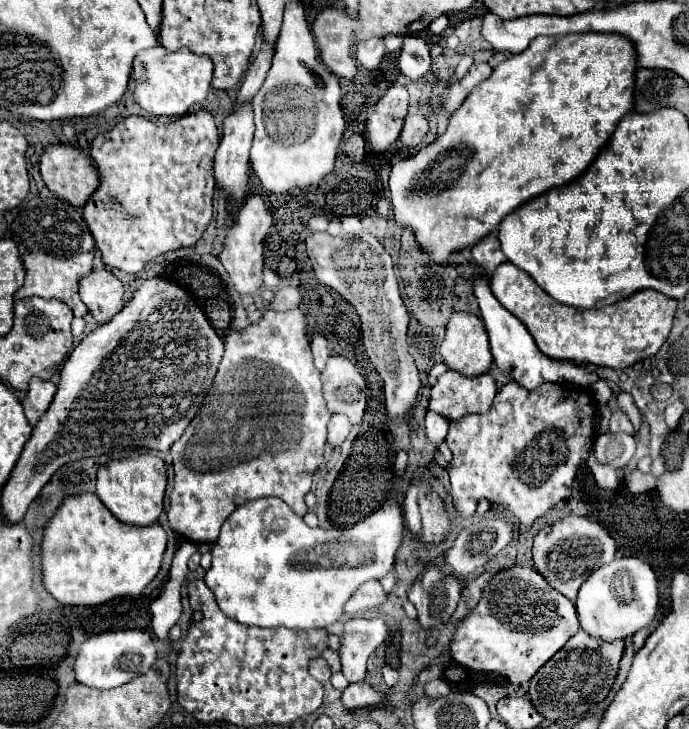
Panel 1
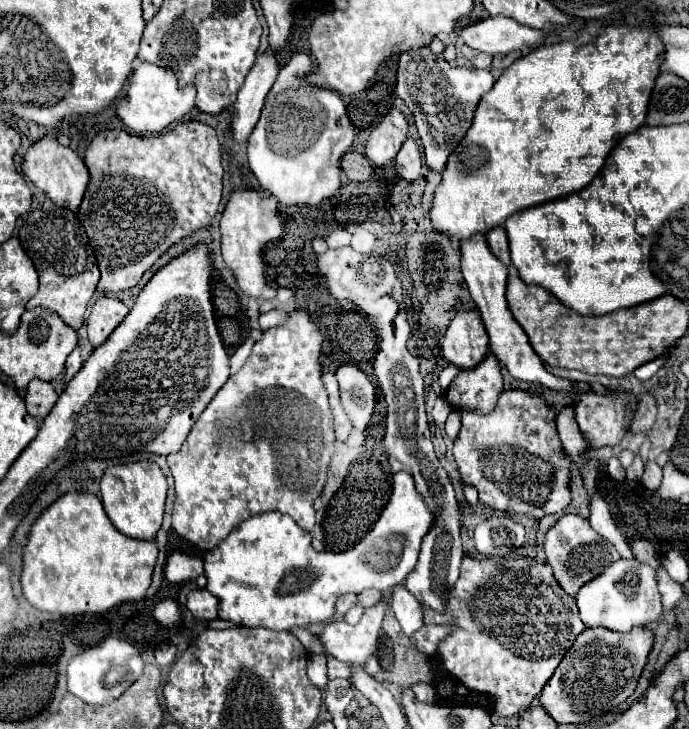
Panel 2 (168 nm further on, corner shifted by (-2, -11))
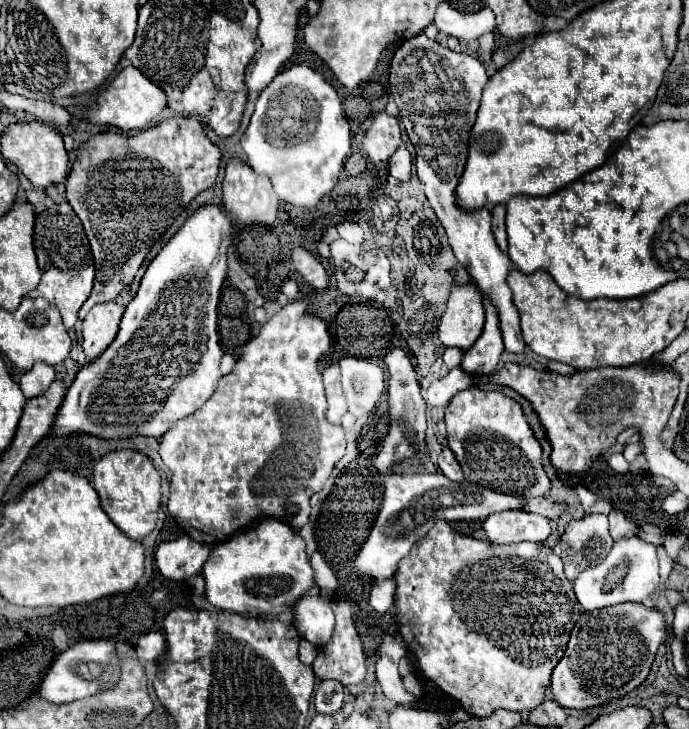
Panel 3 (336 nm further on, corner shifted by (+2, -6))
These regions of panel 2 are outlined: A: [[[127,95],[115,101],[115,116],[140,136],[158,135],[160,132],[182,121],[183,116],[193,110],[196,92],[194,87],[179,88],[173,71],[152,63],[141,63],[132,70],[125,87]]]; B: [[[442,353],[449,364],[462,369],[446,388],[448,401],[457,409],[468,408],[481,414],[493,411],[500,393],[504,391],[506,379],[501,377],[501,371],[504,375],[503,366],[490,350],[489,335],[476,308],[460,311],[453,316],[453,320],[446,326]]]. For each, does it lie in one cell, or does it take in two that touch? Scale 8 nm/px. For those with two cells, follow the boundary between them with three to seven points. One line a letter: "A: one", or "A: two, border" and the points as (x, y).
A: one
B: two, border (489, 349), (476, 365), (462, 370)

